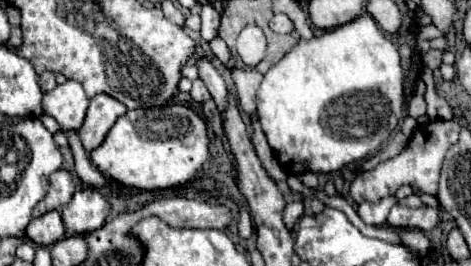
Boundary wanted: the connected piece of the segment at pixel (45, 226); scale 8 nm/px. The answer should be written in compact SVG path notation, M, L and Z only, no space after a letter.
M49 211L33 219L25 229L25 237L41 247L49 247L57 243L59 239L63 239L63 235L65 235L65 227L59 211Z

